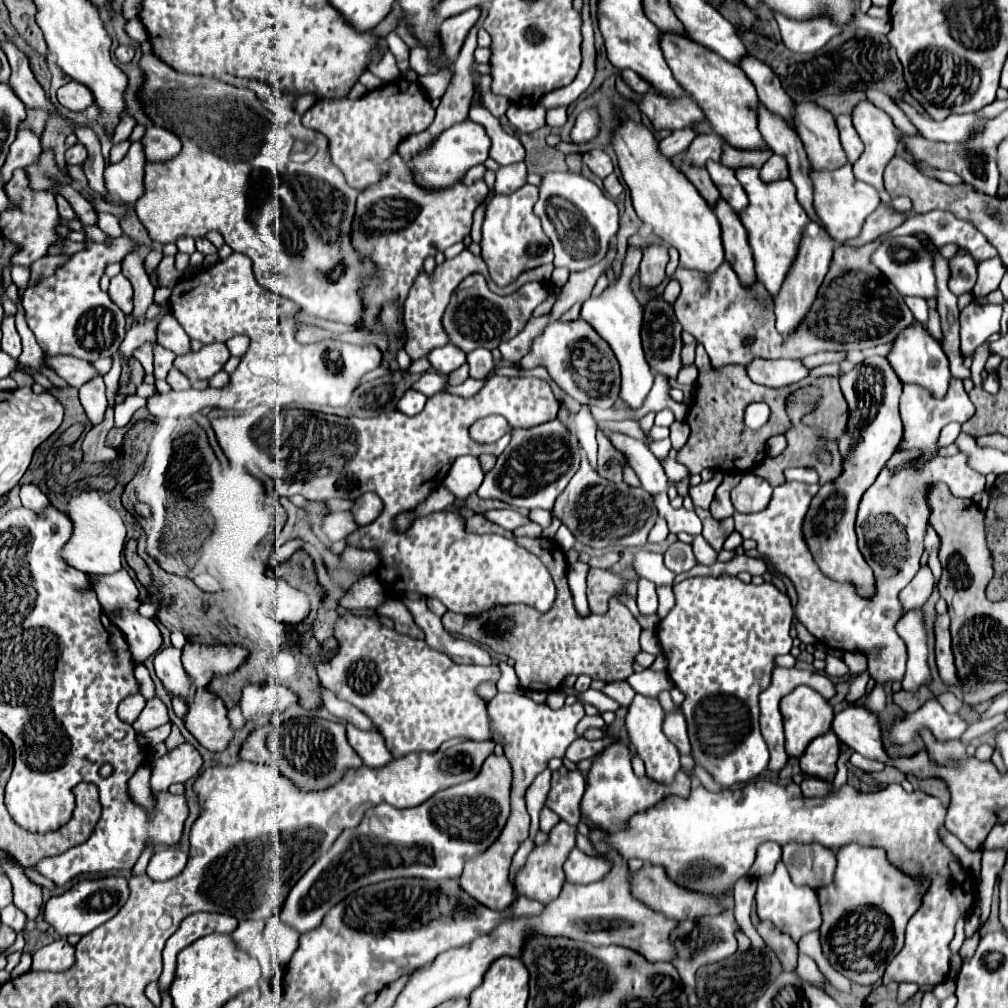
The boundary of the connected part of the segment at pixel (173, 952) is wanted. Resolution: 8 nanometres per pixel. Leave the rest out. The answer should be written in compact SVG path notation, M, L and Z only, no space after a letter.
M193 913L181 921L181 927L167 939L163 949L163 971L159 977L159 987L169 989L175 973L175 957L181 949L191 945L195 939L211 933L233 933L237 919L221 913Z

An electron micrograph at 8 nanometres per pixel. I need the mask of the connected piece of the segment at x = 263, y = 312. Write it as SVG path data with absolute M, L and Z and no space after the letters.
M233 253L229 259L215 263L213 267L201 271L197 277L183 277L173 287L169 307L171 307L171 313L175 315L175 319L185 329L185 333L191 339L201 341L203 345L225 343L227 339L231 339L235 335L247 335L251 339L251 343L249 343L247 353L241 357L237 371L231 375L229 385L225 385L223 389L209 387L205 391L187 389L187 391L171 391L167 395L158 394L155 399L147 401L147 409L155 417L187 417L191 413L197 413L203 407L229 409L227 415L241 415L245 411L260 411L260 416L269 415L275 409L281 409L282 413L285 405L291 405L291 403L297 403L297 405L317 403L317 405L345 407L351 401L361 377L365 373L373 371L375 365L379 365L379 361L381 361L381 351L377 347L357 347L357 345L339 343L339 341L323 341L323 343L315 343L315 345L297 343L295 341L295 323L291 319L291 311L297 311L297 307L289 299L279 297L279 295L271 293L269 289L261 287L255 281L251 259L241 253Z

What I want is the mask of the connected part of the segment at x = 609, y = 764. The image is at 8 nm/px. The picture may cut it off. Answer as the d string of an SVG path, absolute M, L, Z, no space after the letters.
M609 745L599 759L595 759L593 767L589 769L589 785L583 795L583 807L581 813L585 813L591 821L595 821L603 831L607 833L619 833L629 827L629 821L637 813L645 813L655 803L659 803L667 795L688 797L691 791L691 781L683 771L679 773L679 779L671 785L653 783L649 777L637 777L631 769L631 757L629 749L625 745Z

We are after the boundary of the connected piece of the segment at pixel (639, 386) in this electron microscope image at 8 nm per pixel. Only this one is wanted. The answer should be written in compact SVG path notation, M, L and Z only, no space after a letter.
M629 249L627 257L625 257L625 265L621 269L621 275L613 283L613 287L607 287L601 295L591 295L583 303L583 309L581 309L581 317L591 327L595 327L595 331L611 345L613 353L617 355L619 365L621 365L621 377L623 377L619 395L621 395L621 399L625 399L625 403L631 409L639 409L643 405L643 399L647 397L647 393L651 391L651 385L653 385L653 373L645 359L645 353L641 347L641 337L639 337L643 307L631 289L631 279L635 277L635 273L639 269L639 261L641 261L641 249Z

